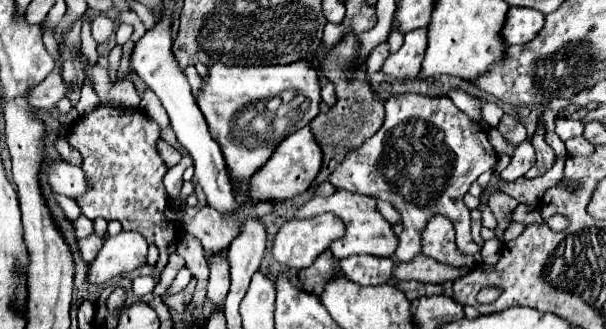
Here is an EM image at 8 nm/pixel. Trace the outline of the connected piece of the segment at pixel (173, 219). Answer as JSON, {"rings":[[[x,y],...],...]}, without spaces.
{"rings":[[[97,106],[93,112],[79,116],[69,132],[69,144],[81,152],[81,168],[87,178],[87,192],[75,198],[81,214],[89,220],[119,220],[125,230],[135,230],[143,234],[149,244],[155,244],[159,248],[159,260],[153,272],[155,282],[159,282],[159,276],[169,262],[169,246],[179,242],[181,236],[179,210],[171,208],[163,185],[167,166],[157,154],[157,140],[159,124],[155,120],[145,118],[139,110],[119,106]]]}

